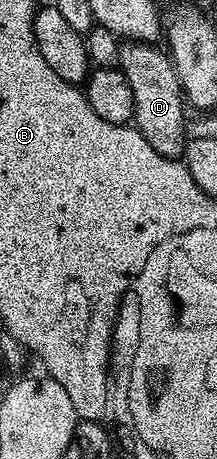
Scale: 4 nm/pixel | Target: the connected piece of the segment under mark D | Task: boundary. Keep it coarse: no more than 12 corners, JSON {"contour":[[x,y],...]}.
{"contour":[[121,43],[137,131],[181,159],[187,100],[173,60],[152,43]]}

